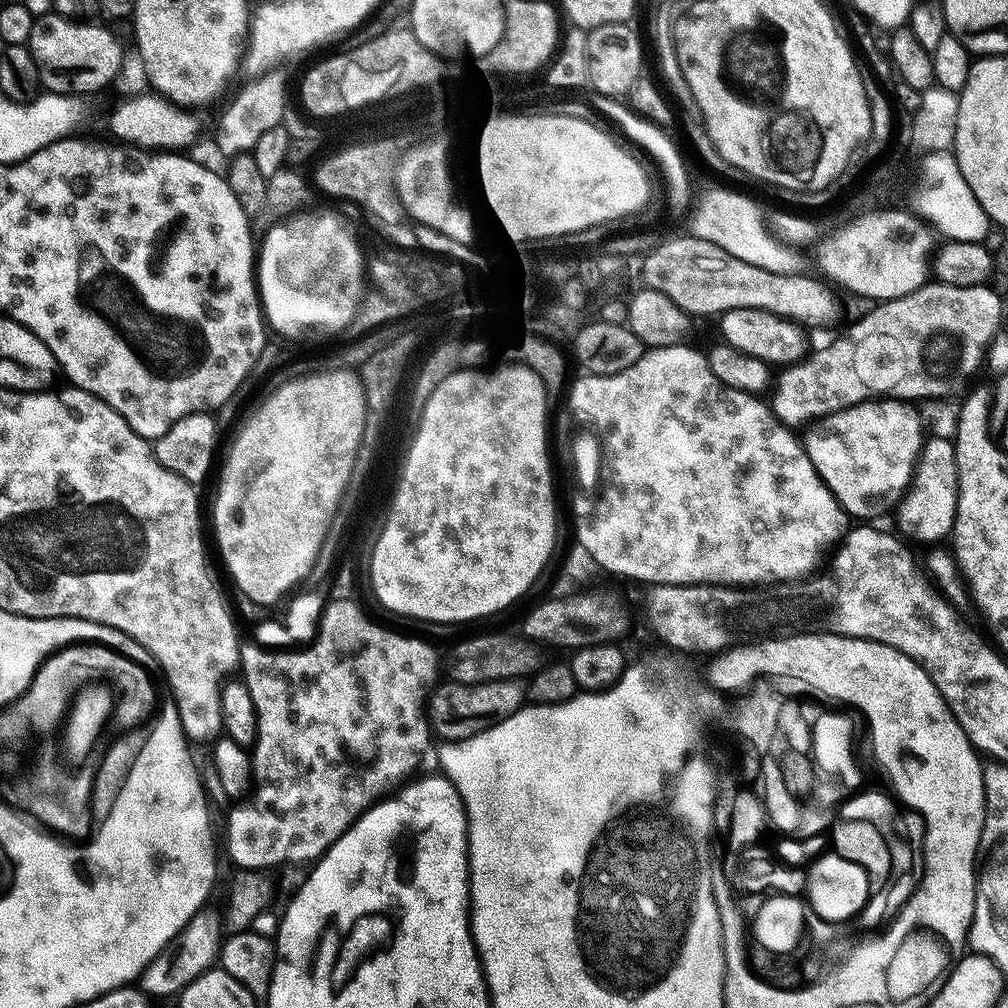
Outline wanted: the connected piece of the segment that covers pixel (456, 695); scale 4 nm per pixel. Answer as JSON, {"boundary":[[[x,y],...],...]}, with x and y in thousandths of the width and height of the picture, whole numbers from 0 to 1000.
{"boundary":[[[487,675],[481,679],[443,678],[438,678],[428,688],[427,714],[431,719],[432,729],[434,726],[435,729],[440,730],[437,732],[444,736],[464,734],[467,730],[481,726],[494,715],[515,706],[522,698],[522,683],[516,675]]]}

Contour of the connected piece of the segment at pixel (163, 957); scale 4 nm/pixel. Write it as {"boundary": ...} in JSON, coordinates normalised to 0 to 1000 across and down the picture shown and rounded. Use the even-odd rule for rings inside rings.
{"boundary":[[[203,899],[191,907],[188,915],[170,933],[151,953],[151,957],[139,967],[137,976],[148,989],[174,989],[192,970],[206,963],[215,955],[224,929],[224,918],[217,904],[213,905],[210,899]]]}

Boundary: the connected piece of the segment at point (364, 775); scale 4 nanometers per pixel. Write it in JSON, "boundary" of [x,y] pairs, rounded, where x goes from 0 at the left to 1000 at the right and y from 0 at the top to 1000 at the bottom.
{"boundary":[[[349,593],[345,595],[326,594],[320,600],[312,634],[305,641],[299,642],[302,643],[299,647],[271,645],[269,642],[261,642],[254,637],[249,637],[249,639],[246,639],[246,637],[239,638],[237,666],[242,667],[242,670],[240,670],[241,679],[248,685],[248,692],[252,692],[256,724],[254,725],[254,737],[248,748],[250,751],[254,802],[246,804],[238,802],[242,800],[234,800],[231,801],[234,803],[226,810],[226,849],[235,857],[235,862],[270,863],[266,861],[272,860],[273,857],[282,857],[288,853],[307,853],[307,855],[310,855],[316,852],[325,844],[326,839],[351,814],[357,812],[358,808],[364,806],[382,788],[388,787],[385,785],[389,781],[392,783],[398,775],[410,769],[408,766],[416,760],[417,753],[420,752],[421,745],[425,742],[427,718],[423,713],[423,691],[430,680],[434,678],[432,645],[424,639],[424,637],[426,638],[424,634],[418,633],[416,630],[413,630],[414,632],[400,631],[399,628],[392,627],[389,623],[380,623],[379,620],[372,619],[352,597],[353,595]]]}

